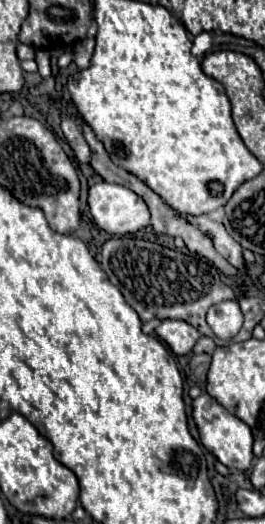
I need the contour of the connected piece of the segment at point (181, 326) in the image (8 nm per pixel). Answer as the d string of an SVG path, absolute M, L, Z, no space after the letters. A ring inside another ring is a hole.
M164 319L156 327L156 335L172 349L174 355L190 353L194 343L200 337L200 333L190 323L186 323L186 321L172 321L172 319Z

